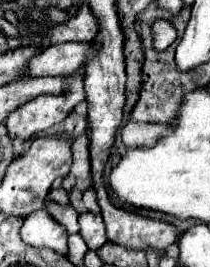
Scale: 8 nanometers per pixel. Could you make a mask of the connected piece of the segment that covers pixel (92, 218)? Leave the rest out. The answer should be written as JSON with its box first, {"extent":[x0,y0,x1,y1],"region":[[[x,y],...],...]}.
{"extent":[79,211,107,249],"region":[[[85,211],[79,215],[79,225],[81,225],[81,237],[85,239],[89,249],[99,249],[105,241],[107,241],[107,233],[105,233],[105,225],[99,213],[91,213]]]}

